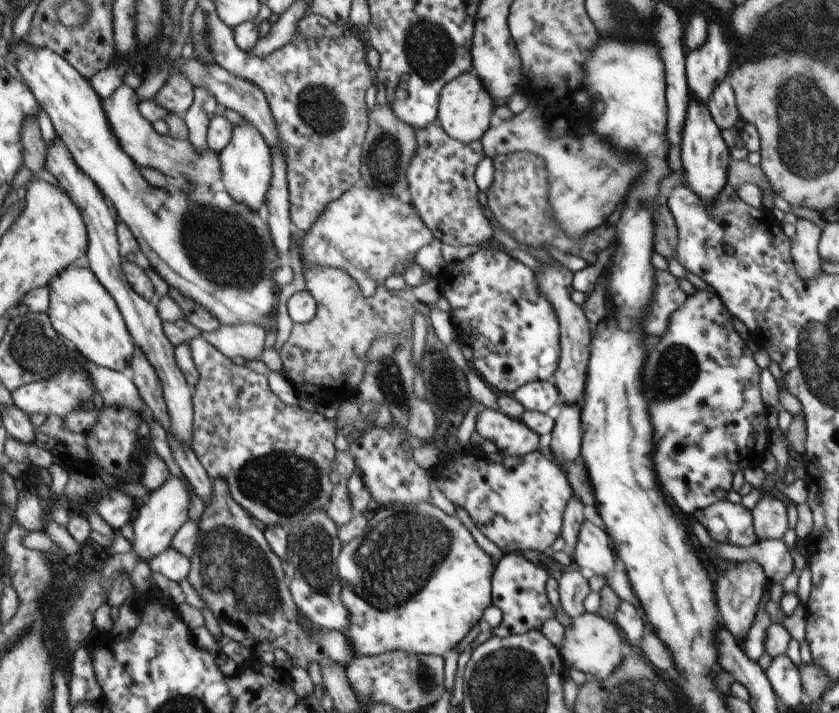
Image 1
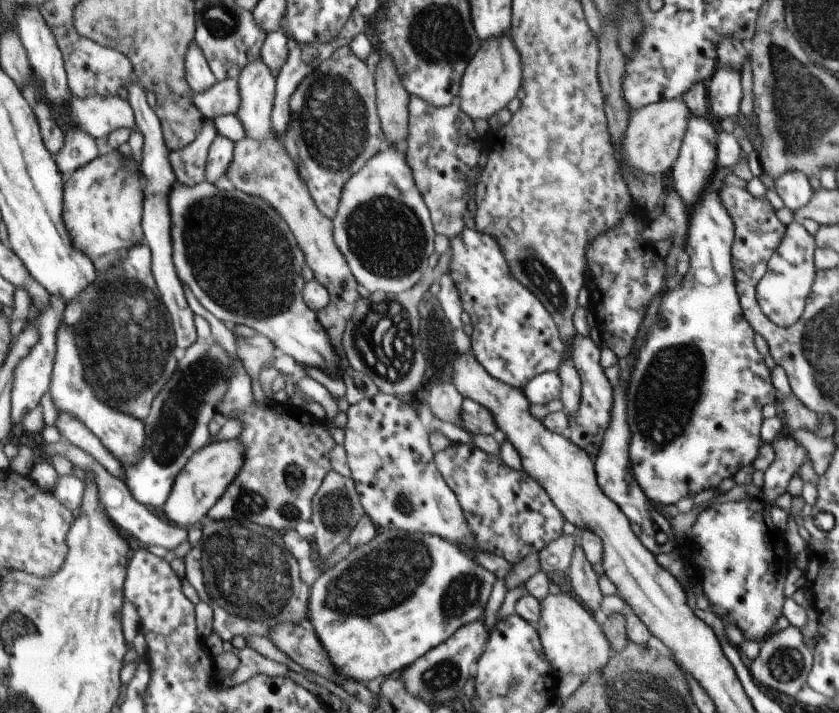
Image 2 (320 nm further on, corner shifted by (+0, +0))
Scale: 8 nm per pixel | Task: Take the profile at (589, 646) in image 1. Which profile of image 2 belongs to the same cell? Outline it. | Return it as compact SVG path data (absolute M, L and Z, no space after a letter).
M569 594L548 595L540 601L540 619L537 626L545 659L561 676L574 674L582 679L603 669L609 662L609 645L601 634L593 616Z

